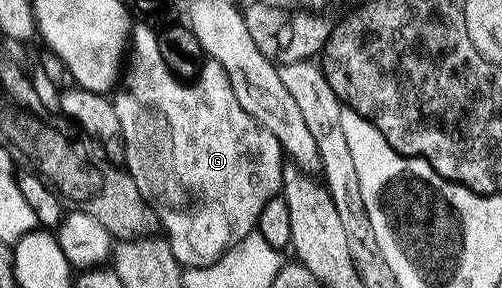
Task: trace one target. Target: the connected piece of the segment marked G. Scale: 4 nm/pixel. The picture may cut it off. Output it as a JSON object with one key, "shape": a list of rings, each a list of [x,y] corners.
{"shape":[[[144,22],[134,23],[123,79],[111,99],[121,127],[124,167],[148,200],[160,227],[165,227],[171,254],[182,269],[211,266],[256,229],[263,206],[281,191],[283,151],[275,134],[252,120],[239,106],[219,62],[206,59],[195,79],[186,82],[169,69],[163,54],[159,54],[157,32]]]}

